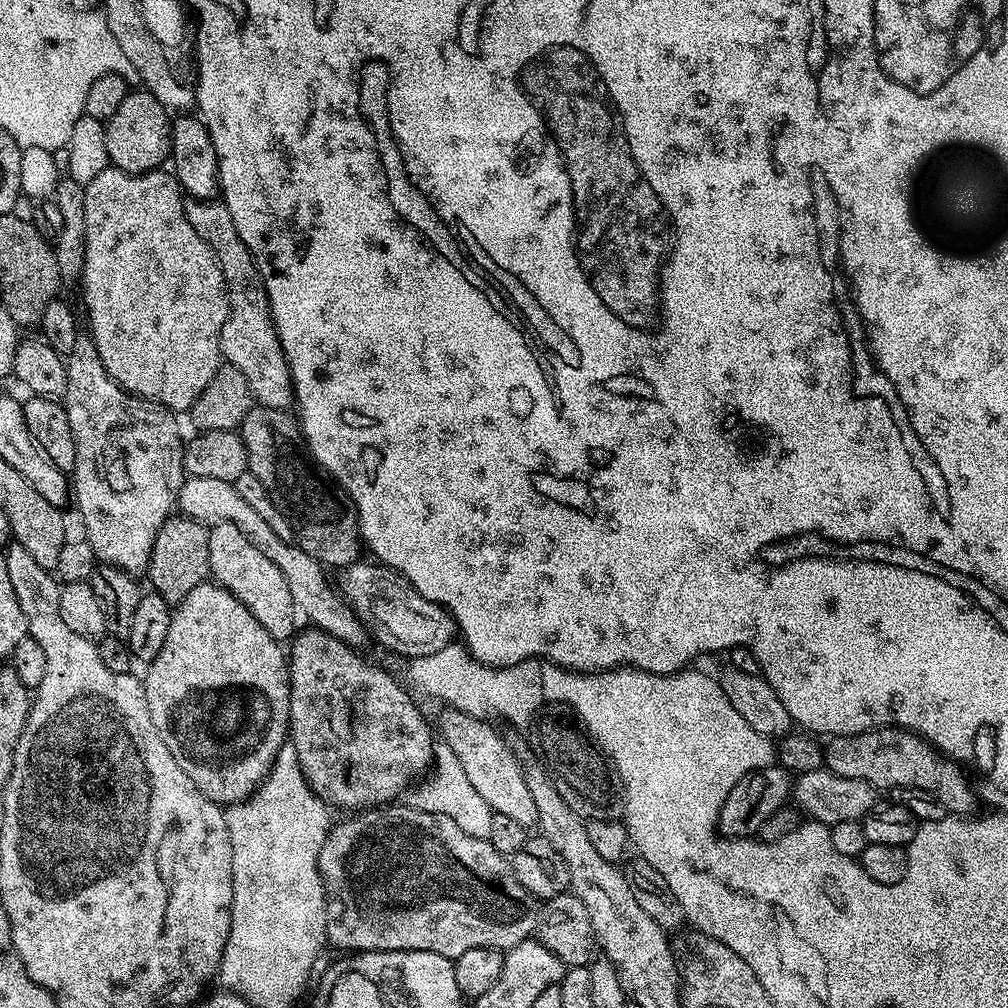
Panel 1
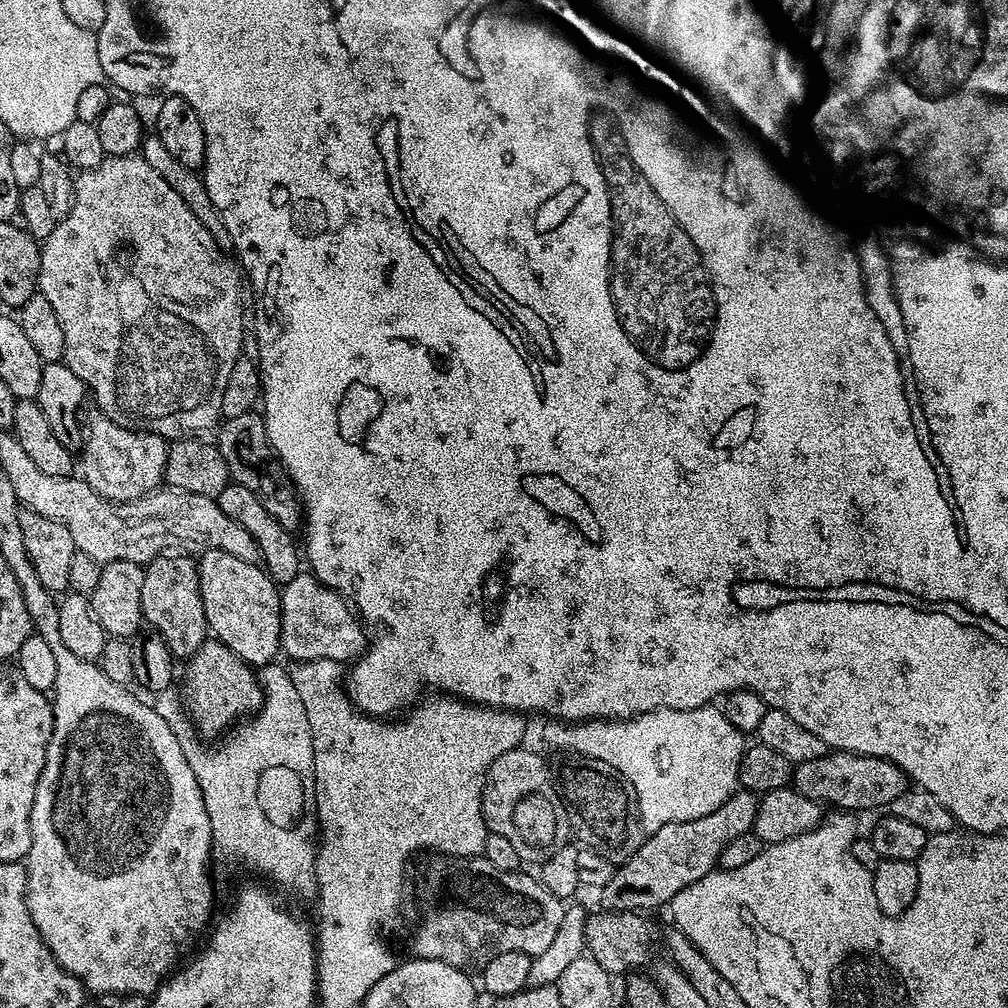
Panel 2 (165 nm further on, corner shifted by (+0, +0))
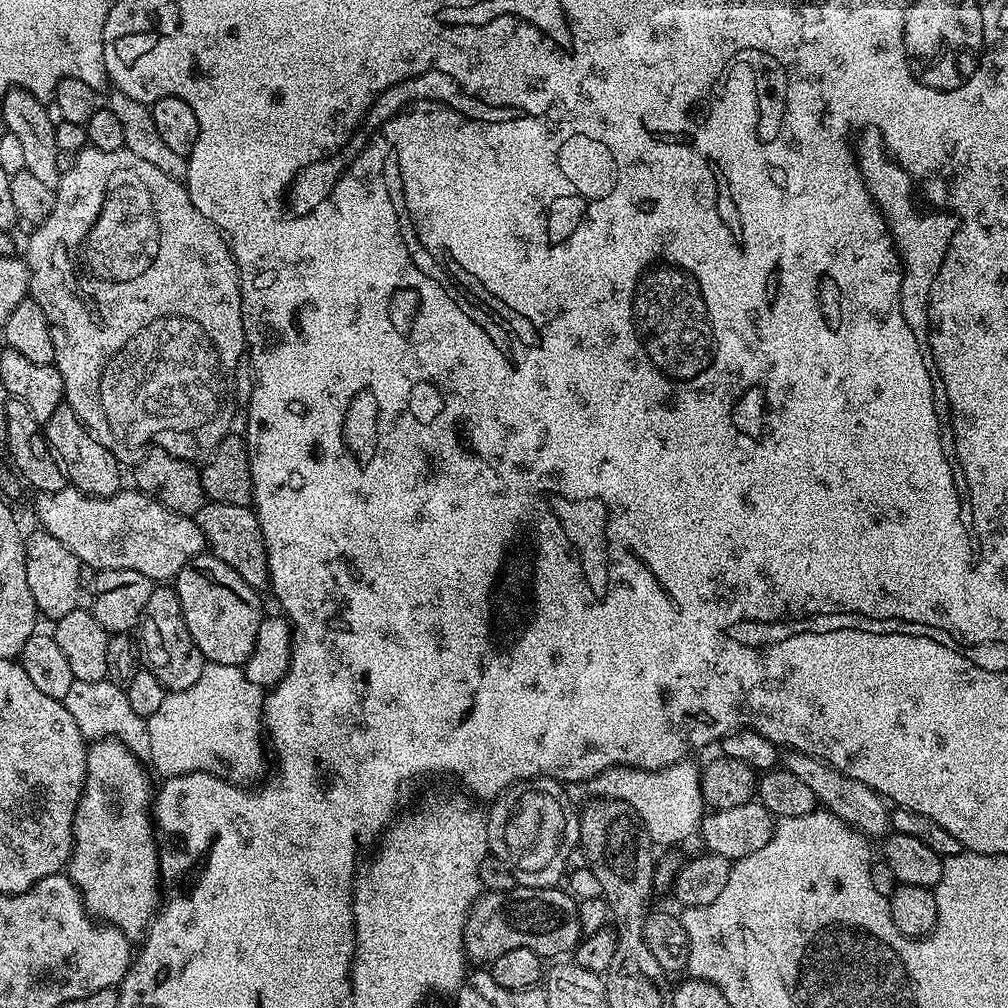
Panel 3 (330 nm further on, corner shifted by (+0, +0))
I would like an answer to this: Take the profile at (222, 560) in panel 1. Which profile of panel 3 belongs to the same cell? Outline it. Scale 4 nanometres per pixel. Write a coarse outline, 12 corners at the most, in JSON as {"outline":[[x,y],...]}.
{"outline":[[196,556],[174,578],[205,661],[241,667],[264,619],[261,593]]}

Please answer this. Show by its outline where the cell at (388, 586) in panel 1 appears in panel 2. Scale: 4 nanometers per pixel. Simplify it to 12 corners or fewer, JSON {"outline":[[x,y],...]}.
{"outline":[[301,570],[280,588],[289,661],[365,651],[353,605]]}

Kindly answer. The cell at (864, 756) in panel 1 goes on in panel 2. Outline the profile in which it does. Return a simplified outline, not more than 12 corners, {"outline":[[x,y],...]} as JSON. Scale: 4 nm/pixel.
{"outline":[[830,750],[791,787],[833,809],[887,809],[908,791],[889,760]]}

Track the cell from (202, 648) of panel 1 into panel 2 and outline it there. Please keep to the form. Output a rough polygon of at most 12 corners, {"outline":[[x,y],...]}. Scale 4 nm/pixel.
{"outline":[[220,640],[187,657],[182,700],[201,737],[259,712],[253,665]]}

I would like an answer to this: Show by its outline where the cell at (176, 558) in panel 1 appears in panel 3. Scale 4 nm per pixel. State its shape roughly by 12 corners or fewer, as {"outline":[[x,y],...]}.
{"outline":[[153,587],[138,625],[143,659],[168,692],[206,661],[175,587]]}

